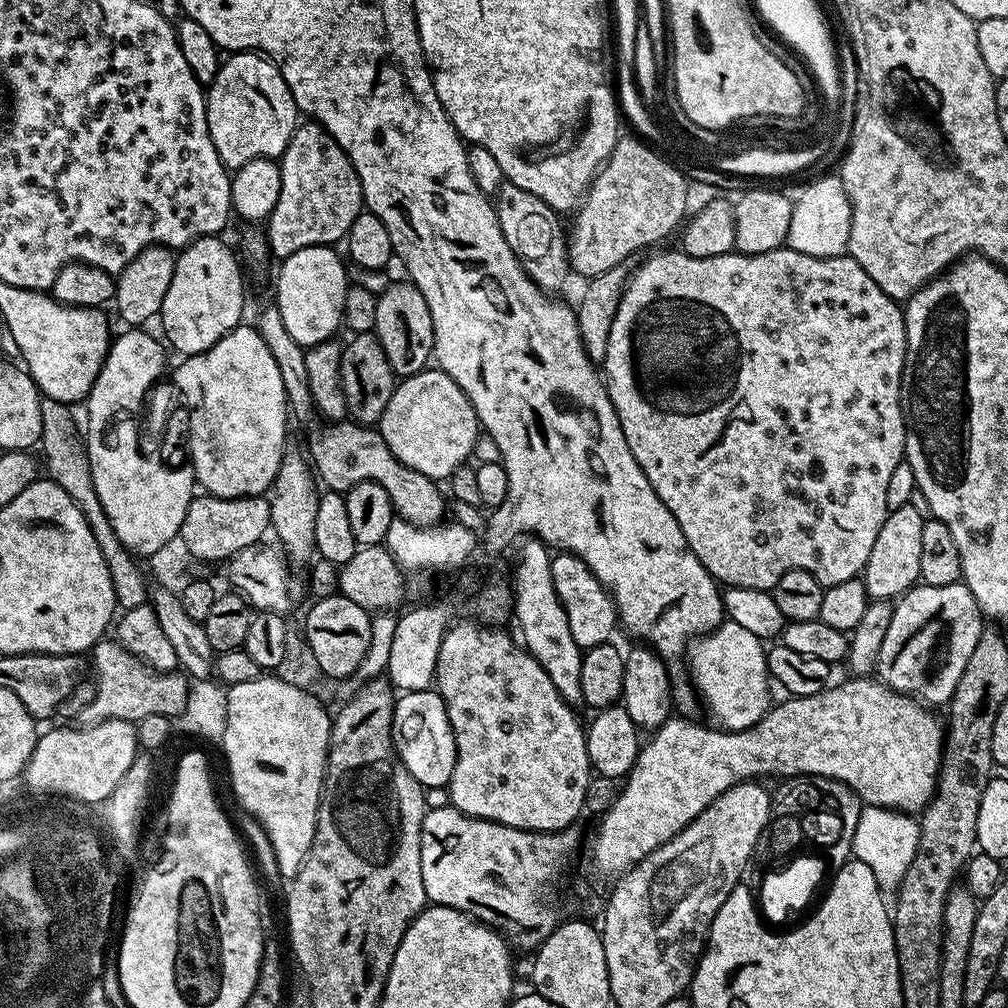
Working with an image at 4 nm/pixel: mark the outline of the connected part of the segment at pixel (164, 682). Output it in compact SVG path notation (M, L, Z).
M105 638L90 649L92 656L92 676L96 679L96 693L92 701L80 712L81 725L97 724L103 720L131 720L139 722L150 714L179 717L186 706L190 687L187 675L179 671L157 672L149 664L143 664L134 654L130 654L120 641Z

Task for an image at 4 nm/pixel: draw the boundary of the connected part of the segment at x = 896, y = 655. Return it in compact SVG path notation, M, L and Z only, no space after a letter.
M963 582L946 586L930 586L925 583L913 586L895 601L882 650L878 650L875 675L895 692L902 696L911 696L925 706L947 705L958 686L958 678L962 678L962 670L966 670L966 661L974 651L974 646L978 646L978 638L984 633L985 627L986 620L978 602L974 602L974 594L970 594Z

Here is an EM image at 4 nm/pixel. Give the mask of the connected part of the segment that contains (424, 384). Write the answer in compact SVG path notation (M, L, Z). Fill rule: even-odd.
M429 366L424 371L413 376L403 377L397 383L394 394L382 414L378 430L390 446L390 450L403 464L408 464L410 470L418 470L418 474L426 474L426 478L437 482L444 482L451 478L460 467L469 463L468 455L476 448L476 439L482 436L480 420L476 417L474 406L466 394L438 367Z

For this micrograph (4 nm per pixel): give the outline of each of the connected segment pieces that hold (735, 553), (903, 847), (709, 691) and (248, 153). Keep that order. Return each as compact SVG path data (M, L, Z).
M787 246L770 250L768 253L744 255L733 250L714 258L690 258L683 250L676 252L660 252L652 256L637 272L633 271L620 296L618 314L614 314L614 326L610 326L610 342L606 346L606 358L602 362L602 376L606 381L608 397L618 414L618 422L622 426L622 434L626 434L626 446L630 446L630 454L642 466L650 486L662 498L662 502L674 514L678 526L682 526L682 534L686 534L686 542L690 550L702 562L702 566L711 574L713 580L724 586L733 588L763 588L770 590L790 570L806 570L818 578L825 586L857 579L864 571L864 563L870 558L870 549L878 538L878 530L882 530L882 522L886 522L889 514L886 502L886 490L890 487L890 478L898 466L905 463L904 458L904 415L900 405L900 379L904 373L904 355L906 354L906 330L904 329L904 313L901 305L890 297L854 262L850 255L811 256Z
M864 806L860 809L858 826L850 834L851 855L855 859L866 862L866 866L874 870L874 878L878 882L881 893L895 894L900 890L904 871L910 866L910 862L914 862L919 837L920 822L915 815L890 808Z
M725 619L712 632L698 636L686 649L686 672L696 695L708 707L721 729L741 732L754 726L773 703L768 693L768 657L765 641L759 640L738 622Z
M235 52L227 58L218 67L205 95L207 128L219 158L229 170L259 157L277 159L283 155L300 120L293 94L276 64L261 53Z

